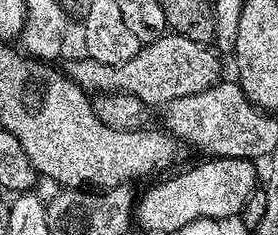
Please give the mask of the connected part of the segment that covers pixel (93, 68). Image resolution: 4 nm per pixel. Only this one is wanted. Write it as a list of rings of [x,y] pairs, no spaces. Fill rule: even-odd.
[[[165,32],[158,40],[143,43],[139,52],[130,60],[126,60],[126,64],[103,66],[98,60],[79,56],[80,58],[69,64],[66,74],[89,95],[95,96],[101,92],[129,94],[149,108],[163,108],[169,102],[182,96],[194,96],[194,92],[202,92],[221,81],[220,62],[215,58],[217,55],[208,49],[203,42]]]

